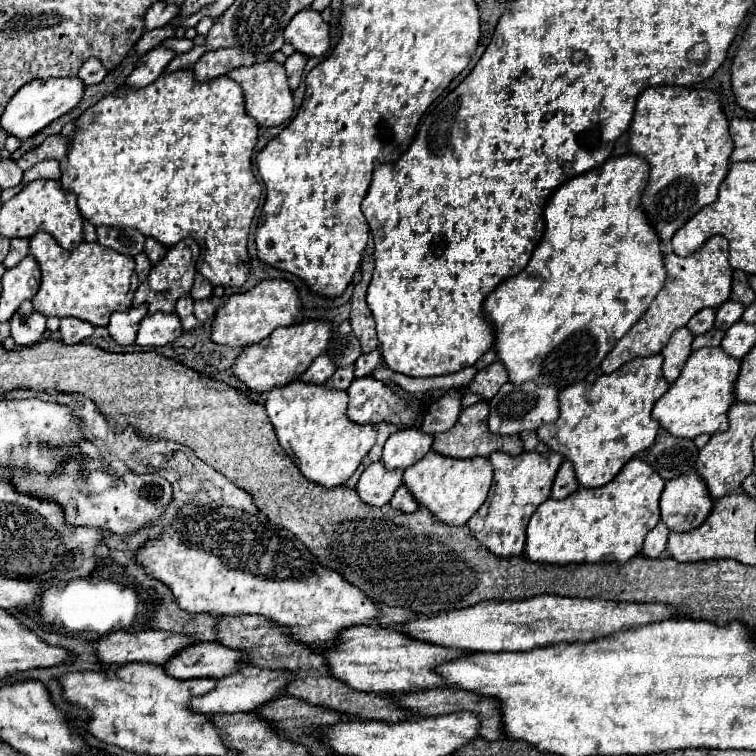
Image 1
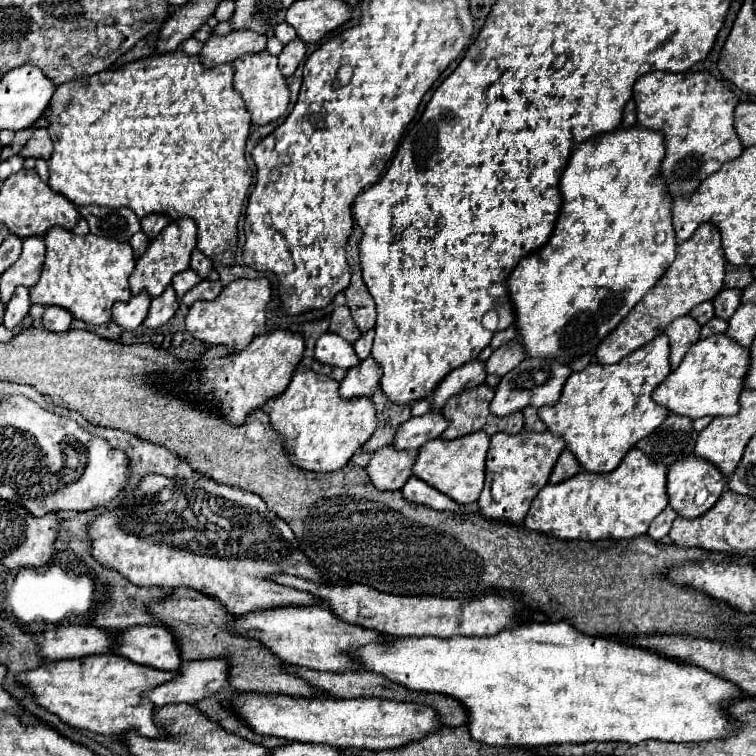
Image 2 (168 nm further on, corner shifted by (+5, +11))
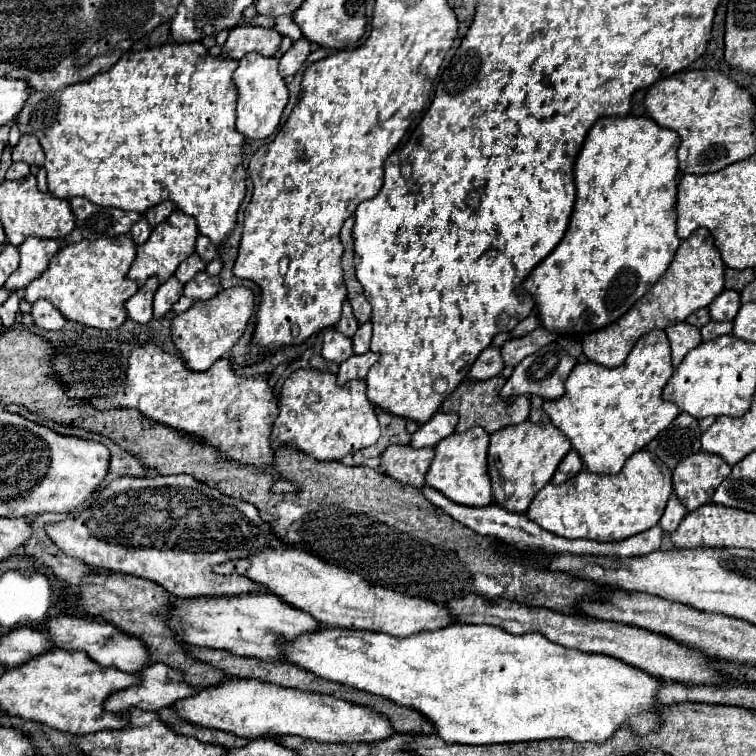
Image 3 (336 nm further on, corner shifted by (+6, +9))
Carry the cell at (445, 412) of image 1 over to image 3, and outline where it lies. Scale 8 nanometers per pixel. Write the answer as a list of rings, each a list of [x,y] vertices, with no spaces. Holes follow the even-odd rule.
[[[488,346],[476,358],[476,362],[472,364],[468,378],[472,378],[472,380],[488,380],[488,378],[500,374],[502,368],[504,368],[504,362],[502,362],[502,356],[500,356],[500,348]]]

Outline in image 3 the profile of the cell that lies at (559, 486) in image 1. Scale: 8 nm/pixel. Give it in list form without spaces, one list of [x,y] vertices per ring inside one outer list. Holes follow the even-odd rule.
[[[570,450],[570,452],[564,456],[564,460],[560,462],[558,470],[554,472],[552,484],[564,484],[564,482],[568,482],[568,478],[574,478],[574,476],[576,476],[578,472],[582,472],[582,470],[584,470],[584,466],[582,466],[580,456],[578,456],[574,450]]]

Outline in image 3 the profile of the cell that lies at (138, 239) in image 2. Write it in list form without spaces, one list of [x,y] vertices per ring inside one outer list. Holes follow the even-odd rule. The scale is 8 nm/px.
[[[142,218],[134,228],[132,228],[132,232],[130,232],[130,236],[132,236],[132,240],[134,240],[134,244],[136,246],[142,246],[146,240],[148,240],[148,236],[150,236],[150,226],[148,226],[148,222]]]

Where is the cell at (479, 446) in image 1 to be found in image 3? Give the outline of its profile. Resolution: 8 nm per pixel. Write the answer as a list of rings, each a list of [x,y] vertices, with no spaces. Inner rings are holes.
[[[494,376],[494,378],[482,380],[482,382],[466,380],[452,394],[448,394],[444,398],[444,402],[442,402],[442,410],[458,414],[460,420],[456,424],[456,432],[466,432],[466,430],[470,430],[474,426],[482,426],[488,434],[492,434],[492,432],[498,432],[500,428],[526,422],[528,420],[528,412],[530,412],[530,400],[526,396],[502,400],[498,396],[502,386],[504,386],[504,378],[502,376]]]

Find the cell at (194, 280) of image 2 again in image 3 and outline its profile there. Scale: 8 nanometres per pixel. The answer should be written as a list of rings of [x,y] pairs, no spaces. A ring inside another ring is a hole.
[[[192,254],[190,258],[186,258],[186,260],[178,266],[178,270],[176,270],[174,276],[176,276],[182,284],[186,284],[186,282],[190,282],[196,274],[204,272],[204,268],[206,268],[206,264],[204,264],[196,254]]]

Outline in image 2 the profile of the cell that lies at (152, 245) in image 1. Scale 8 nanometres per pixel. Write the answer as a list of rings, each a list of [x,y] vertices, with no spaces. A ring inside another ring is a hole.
[[[151,214],[151,216],[145,216],[141,220],[141,228],[149,236],[149,240],[153,240],[153,236],[159,236],[159,232],[167,224],[169,224],[169,216],[165,216],[165,214]]]

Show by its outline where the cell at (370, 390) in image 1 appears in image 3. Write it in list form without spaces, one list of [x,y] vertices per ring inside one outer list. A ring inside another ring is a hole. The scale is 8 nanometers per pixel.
[[[366,352],[362,356],[356,356],[356,360],[358,360],[358,380],[366,380],[366,374],[374,366],[374,362],[378,360],[378,354]]]

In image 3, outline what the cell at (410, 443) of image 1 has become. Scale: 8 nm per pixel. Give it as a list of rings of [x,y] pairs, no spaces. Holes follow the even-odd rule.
[[[436,412],[426,424],[418,426],[418,430],[412,434],[410,446],[412,448],[426,448],[426,446],[436,446],[442,438],[454,432],[458,418],[456,414],[446,414],[446,412]]]

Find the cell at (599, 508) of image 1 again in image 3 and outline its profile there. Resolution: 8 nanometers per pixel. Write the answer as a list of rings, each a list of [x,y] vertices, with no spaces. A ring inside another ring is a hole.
[[[640,450],[640,452],[634,452],[626,460],[624,468],[614,476],[592,474],[588,470],[582,470],[580,474],[576,474],[576,478],[570,478],[568,482],[564,482],[560,486],[546,484],[530,502],[526,516],[532,518],[532,522],[536,522],[540,528],[544,528],[556,536],[570,538],[570,540],[588,538],[588,540],[596,540],[596,542],[616,542],[616,540],[630,538],[660,522],[660,516],[672,494],[672,474],[668,472],[668,466],[666,466],[666,472],[662,466],[664,464],[660,460],[656,460],[650,452]]]

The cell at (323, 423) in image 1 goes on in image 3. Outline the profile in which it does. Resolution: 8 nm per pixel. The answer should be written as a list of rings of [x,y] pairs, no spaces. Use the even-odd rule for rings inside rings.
[[[320,370],[292,372],[280,392],[280,414],[272,428],[278,444],[298,448],[320,462],[336,462],[346,454],[372,446],[380,438],[376,412],[366,396],[366,384],[352,380],[346,386],[336,384],[336,376]]]

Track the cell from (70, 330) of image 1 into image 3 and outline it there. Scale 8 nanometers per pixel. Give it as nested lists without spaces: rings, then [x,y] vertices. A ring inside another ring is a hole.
[[[38,300],[32,304],[30,314],[34,318],[34,324],[44,330],[60,330],[66,324],[66,318],[48,300]]]

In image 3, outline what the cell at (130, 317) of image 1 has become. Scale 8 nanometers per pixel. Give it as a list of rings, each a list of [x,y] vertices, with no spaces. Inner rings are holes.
[[[150,278],[146,280],[140,290],[126,300],[126,314],[130,320],[138,322],[138,324],[146,324],[150,322],[152,318],[152,298],[154,298],[154,292],[158,288],[158,280],[156,278]]]

